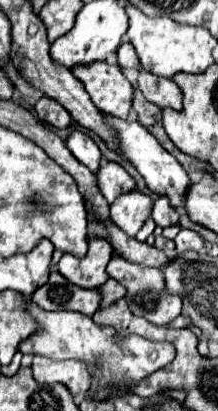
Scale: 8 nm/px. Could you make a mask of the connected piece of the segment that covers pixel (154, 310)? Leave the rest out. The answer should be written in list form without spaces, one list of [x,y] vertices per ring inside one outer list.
[[[113,255],[109,265],[107,265],[107,273],[111,277],[115,277],[127,289],[125,299],[129,303],[129,309],[135,315],[145,317],[147,321],[151,321],[155,325],[165,325],[181,313],[181,297],[177,297],[177,295],[167,297],[165,295],[165,279],[163,279],[161,269],[143,269],[143,265],[135,265],[119,255]]]

